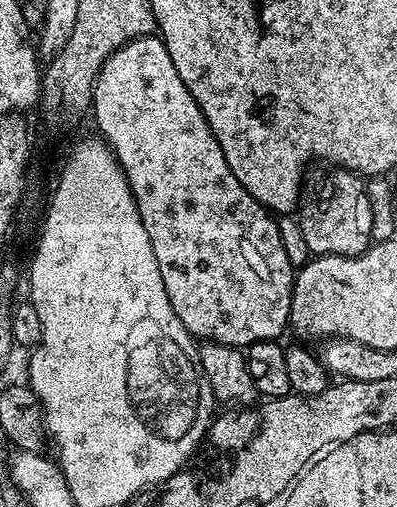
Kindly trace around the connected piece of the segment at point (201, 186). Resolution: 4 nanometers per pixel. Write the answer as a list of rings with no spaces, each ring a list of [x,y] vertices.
[[[148,34],[142,38],[131,40],[123,44],[103,64],[103,68],[97,74],[97,80],[93,83],[93,104],[91,118],[97,121],[96,133],[113,151],[122,172],[125,173],[126,182],[130,186],[130,192],[134,196],[134,202],[139,212],[139,220],[147,230],[147,238],[151,242],[152,251],[155,252],[155,260],[159,264],[159,276],[163,276],[163,285],[167,290],[167,300],[171,300],[171,308],[175,308],[175,316],[192,334],[194,339],[204,342],[218,342],[221,345],[247,348],[252,342],[268,342],[280,339],[281,333],[289,326],[289,313],[291,312],[291,296],[293,295],[293,279],[295,269],[283,250],[283,241],[280,239],[278,219],[270,211],[266,210],[261,203],[255,200],[235,180],[235,172],[227,164],[227,156],[223,156],[223,148],[219,148],[219,140],[211,132],[199,104],[191,96],[187,84],[179,80],[179,72],[175,72],[175,64],[171,64],[171,56],[167,52],[164,42],[160,37]]]

